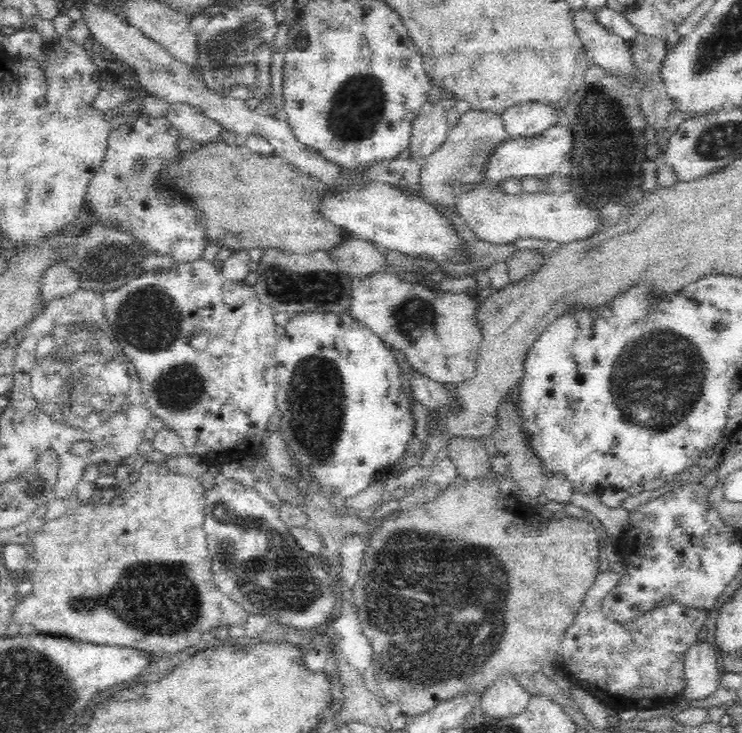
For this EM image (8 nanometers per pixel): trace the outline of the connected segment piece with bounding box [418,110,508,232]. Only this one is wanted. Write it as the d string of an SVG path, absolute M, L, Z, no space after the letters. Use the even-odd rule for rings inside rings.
M468 111L462 114L459 122L451 128L442 142L428 156L421 160L420 178L418 178L419 198L422 198L442 218L446 219L447 226L454 232L452 221L449 218L461 217L460 203L462 199L478 188L489 178L489 162L495 155L499 144L508 140L503 131L503 123L498 114L484 111Z

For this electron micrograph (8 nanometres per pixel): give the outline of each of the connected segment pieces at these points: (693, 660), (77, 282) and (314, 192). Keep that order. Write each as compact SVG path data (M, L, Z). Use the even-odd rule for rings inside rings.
M702 638L685 656L686 687L682 696L688 701L704 700L721 687L716 651Z
M68 264L49 268L44 282L45 296L48 302L58 296L68 296L82 286L82 274Z
M221 138L197 144L191 151L180 152L166 162L154 180L155 188L167 192L167 195L184 198L182 203L194 207L194 215L198 215L199 226L202 226L204 238L210 242L227 246L235 251L249 251L252 248L267 249L270 246L292 250L304 254L312 250L334 248L338 240L342 240L344 232L322 220L316 204L318 196L327 192L328 186L321 179L316 179L294 165L288 164L276 154L262 155L254 152L245 144L227 144Z

